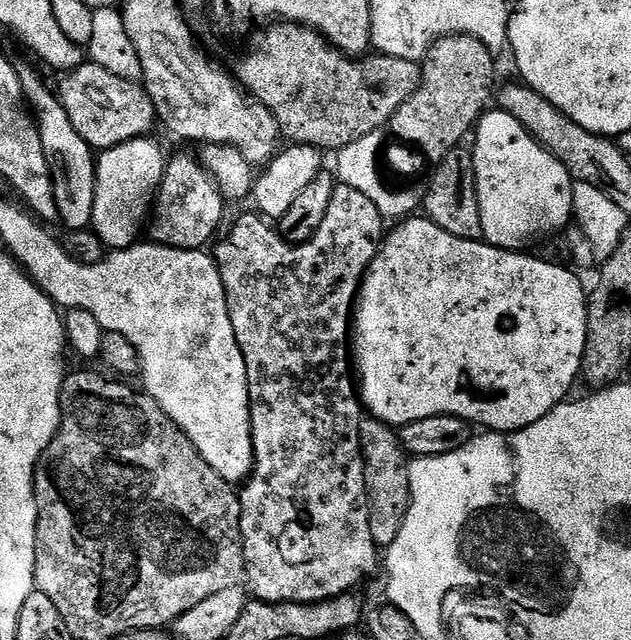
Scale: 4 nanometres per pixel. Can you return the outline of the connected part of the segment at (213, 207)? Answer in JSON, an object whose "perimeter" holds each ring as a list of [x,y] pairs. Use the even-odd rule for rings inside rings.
{"perimeter":[[[180,152],[173,160],[171,157],[164,166],[164,177],[150,216],[151,243],[191,252],[207,249],[207,244],[213,243],[212,235],[219,230],[220,223],[224,220],[224,207],[226,201],[211,174],[201,166],[193,153],[191,156],[188,152]]]}

